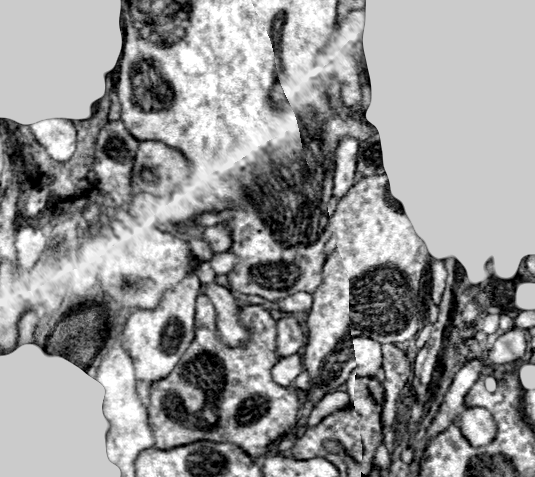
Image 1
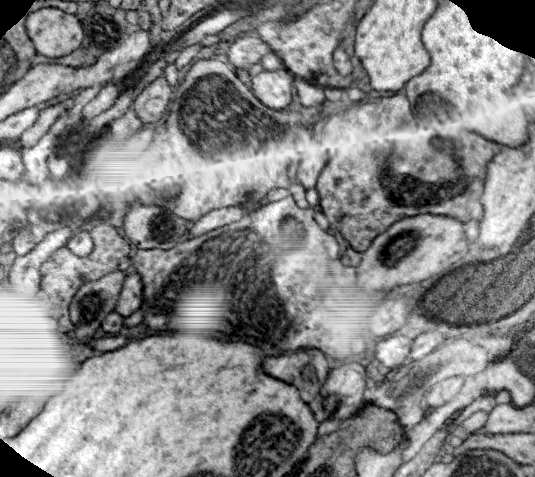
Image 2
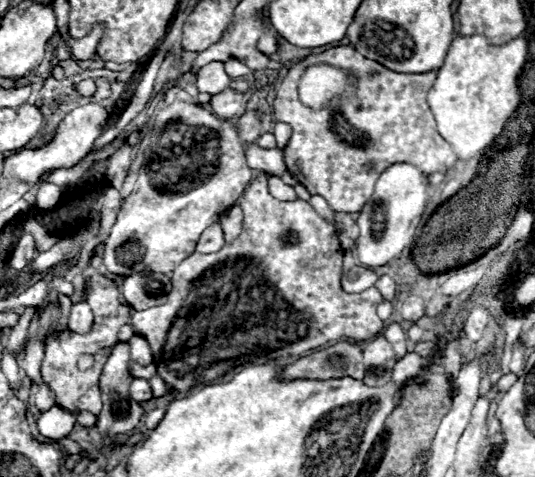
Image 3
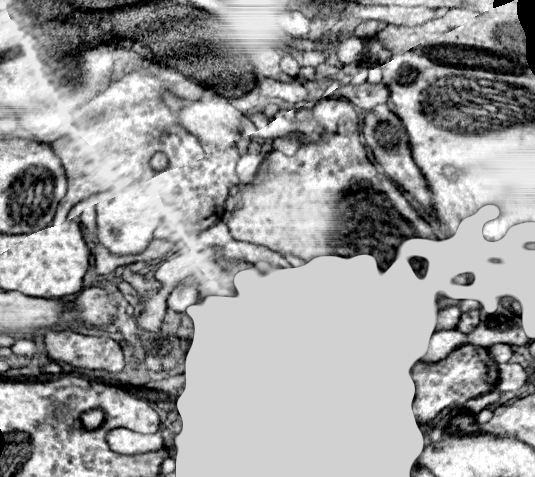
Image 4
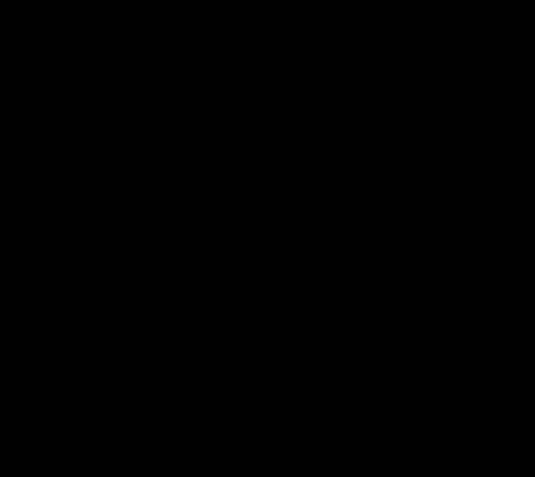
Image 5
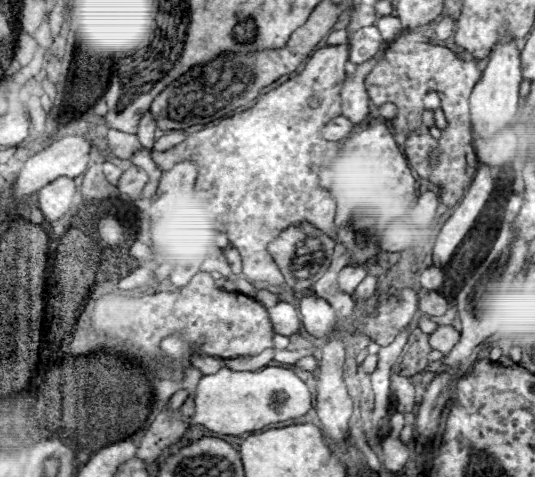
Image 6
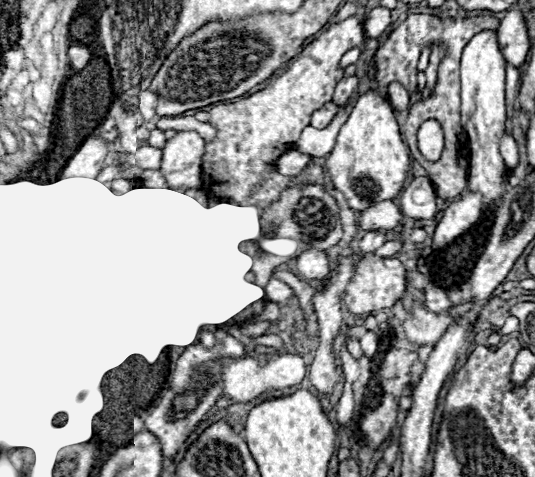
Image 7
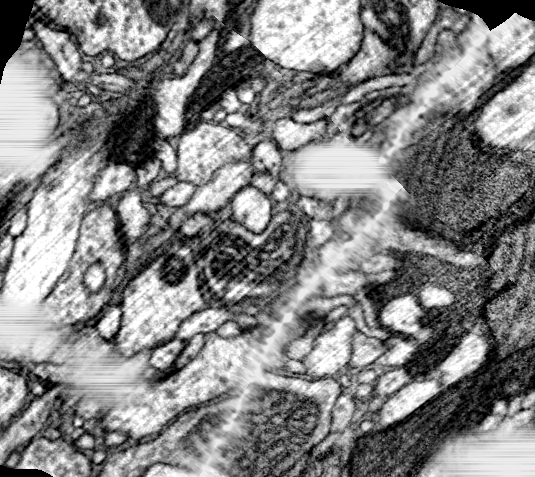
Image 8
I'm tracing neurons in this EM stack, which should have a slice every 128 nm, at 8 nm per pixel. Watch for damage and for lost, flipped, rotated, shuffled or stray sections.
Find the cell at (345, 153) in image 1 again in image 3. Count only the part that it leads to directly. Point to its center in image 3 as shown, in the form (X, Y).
(212, 238)

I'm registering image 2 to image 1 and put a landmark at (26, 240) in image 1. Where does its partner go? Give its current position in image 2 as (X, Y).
(453, 395)

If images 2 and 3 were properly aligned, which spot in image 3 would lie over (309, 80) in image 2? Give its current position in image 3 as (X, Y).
(245, 65)

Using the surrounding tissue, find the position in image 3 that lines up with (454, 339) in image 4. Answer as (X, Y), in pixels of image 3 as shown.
(116, 377)

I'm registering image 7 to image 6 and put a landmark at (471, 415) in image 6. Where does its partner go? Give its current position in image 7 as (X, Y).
(470, 400)

